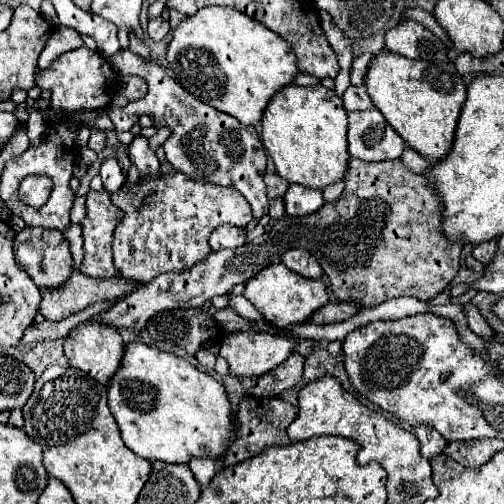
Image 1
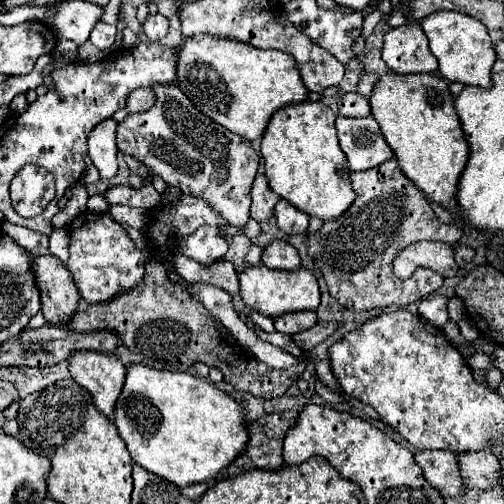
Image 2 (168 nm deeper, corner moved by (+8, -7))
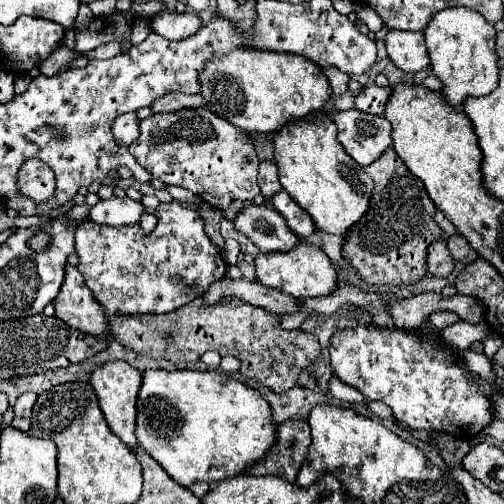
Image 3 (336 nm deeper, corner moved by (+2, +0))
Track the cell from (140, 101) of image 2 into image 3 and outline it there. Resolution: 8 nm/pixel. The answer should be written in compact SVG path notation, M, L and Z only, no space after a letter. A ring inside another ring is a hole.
M168 93L152 103L154 113L174 113L180 109L198 109L204 107L204 99L200 95L184 95L184 93Z

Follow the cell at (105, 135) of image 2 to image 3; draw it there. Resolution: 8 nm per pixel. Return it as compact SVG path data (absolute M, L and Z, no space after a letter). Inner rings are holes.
M136 113L120 115L112 123L112 131L114 131L114 137L116 137L118 143L132 145L138 139L138 133L140 133L140 119L136 117Z

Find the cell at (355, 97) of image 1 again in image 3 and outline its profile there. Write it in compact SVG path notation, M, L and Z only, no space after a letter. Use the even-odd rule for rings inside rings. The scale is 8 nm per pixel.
M366 87L358 97L356 97L356 109L372 115L384 115L384 107L388 103L392 89L390 87Z

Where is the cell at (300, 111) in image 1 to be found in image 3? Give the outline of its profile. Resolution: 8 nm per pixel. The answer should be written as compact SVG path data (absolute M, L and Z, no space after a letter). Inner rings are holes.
M314 113L308 119L288 123L274 137L274 159L282 187L288 195L312 217L316 229L346 237L370 207L374 189L372 179L364 169L346 155L336 139L336 125L326 115Z

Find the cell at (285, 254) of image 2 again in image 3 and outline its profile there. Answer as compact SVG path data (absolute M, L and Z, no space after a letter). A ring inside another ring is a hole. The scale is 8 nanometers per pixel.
M246 205L234 219L234 229L244 233L262 253L288 251L298 243L284 217L264 205Z

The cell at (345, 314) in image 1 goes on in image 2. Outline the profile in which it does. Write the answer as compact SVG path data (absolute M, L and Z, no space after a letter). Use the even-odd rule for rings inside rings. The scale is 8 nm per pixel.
M290 312L290 314L274 318L276 330L282 334L288 334L288 336L308 330L308 328L316 326L316 322L318 322L316 312Z

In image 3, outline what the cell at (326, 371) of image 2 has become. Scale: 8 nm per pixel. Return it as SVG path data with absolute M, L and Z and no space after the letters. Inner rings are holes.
M332 377L330 379L330 391L340 401L346 401L346 403L352 403L352 405L360 405L360 407L368 405L368 399L358 389L342 383L338 377Z

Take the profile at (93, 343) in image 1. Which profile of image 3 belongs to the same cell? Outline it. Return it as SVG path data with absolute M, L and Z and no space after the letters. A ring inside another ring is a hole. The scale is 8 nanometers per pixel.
M124 361L104 363L92 373L92 387L96 391L96 397L98 397L98 403L100 403L100 409L104 413L108 427L132 451L138 449L138 439L134 437L134 429L136 429L136 401L138 401L140 385L142 385L142 373Z

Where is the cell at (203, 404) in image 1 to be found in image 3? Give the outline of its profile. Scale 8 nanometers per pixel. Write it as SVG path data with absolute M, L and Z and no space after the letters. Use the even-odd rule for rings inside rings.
M150 369L144 371L138 395L136 437L146 453L154 457L176 483L188 487L194 481L218 483L222 479L240 475L270 451L270 447L276 443L276 427L272 421L270 403L256 389L250 389L228 375L218 371Z

